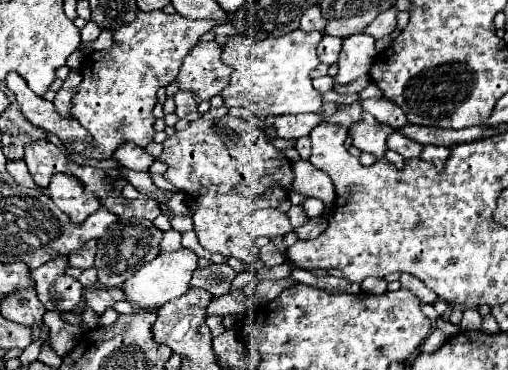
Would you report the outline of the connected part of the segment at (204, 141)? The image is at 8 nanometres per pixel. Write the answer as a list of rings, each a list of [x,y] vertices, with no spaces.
[[[231,115],[211,121],[199,117],[189,123],[187,129],[175,131],[173,137],[165,139],[159,159],[169,167],[163,177],[171,185],[183,189],[197,207],[193,223],[201,247],[209,253],[241,259],[243,263],[257,261],[259,249],[247,249],[245,231],[241,227],[241,211],[247,215],[259,205],[277,209],[279,203],[289,199],[289,193],[293,191],[291,161],[265,139],[265,133],[253,123]]]

